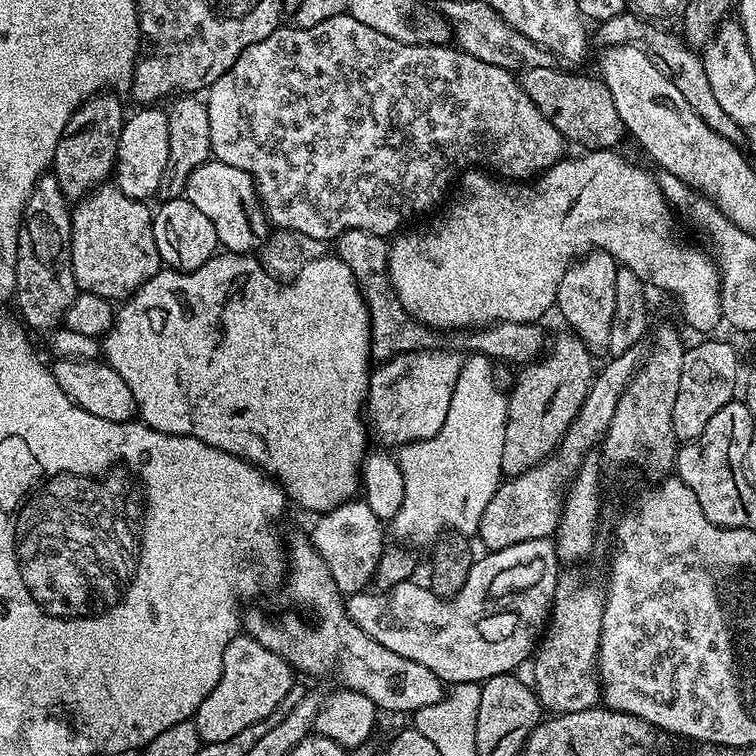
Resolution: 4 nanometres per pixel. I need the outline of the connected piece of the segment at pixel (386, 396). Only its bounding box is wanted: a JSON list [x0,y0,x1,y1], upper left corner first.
[366,348,467,446]

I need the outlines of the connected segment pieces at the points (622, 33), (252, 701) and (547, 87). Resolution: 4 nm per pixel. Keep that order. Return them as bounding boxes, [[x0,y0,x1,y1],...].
[[599,10,746,145],[194,634,294,744],[519,66,625,150]]

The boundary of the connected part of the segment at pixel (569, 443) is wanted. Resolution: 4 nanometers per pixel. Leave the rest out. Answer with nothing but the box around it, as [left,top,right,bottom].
[478,347,642,552]

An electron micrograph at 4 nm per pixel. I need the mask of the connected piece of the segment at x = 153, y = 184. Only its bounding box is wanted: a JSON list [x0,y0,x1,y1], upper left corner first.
[114,106,170,202]

